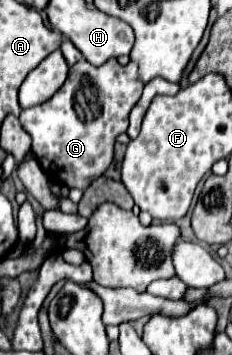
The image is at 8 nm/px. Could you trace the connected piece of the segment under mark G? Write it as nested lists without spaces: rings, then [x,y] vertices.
[[[85,59],[69,67],[65,83],[59,91],[41,105],[23,109],[19,115],[21,127],[31,135],[31,149],[49,181],[87,189],[93,179],[113,163],[115,137],[127,131],[127,115],[139,101],[143,83],[137,75],[137,65],[129,61],[121,65],[109,59],[103,65],[91,65]]]

